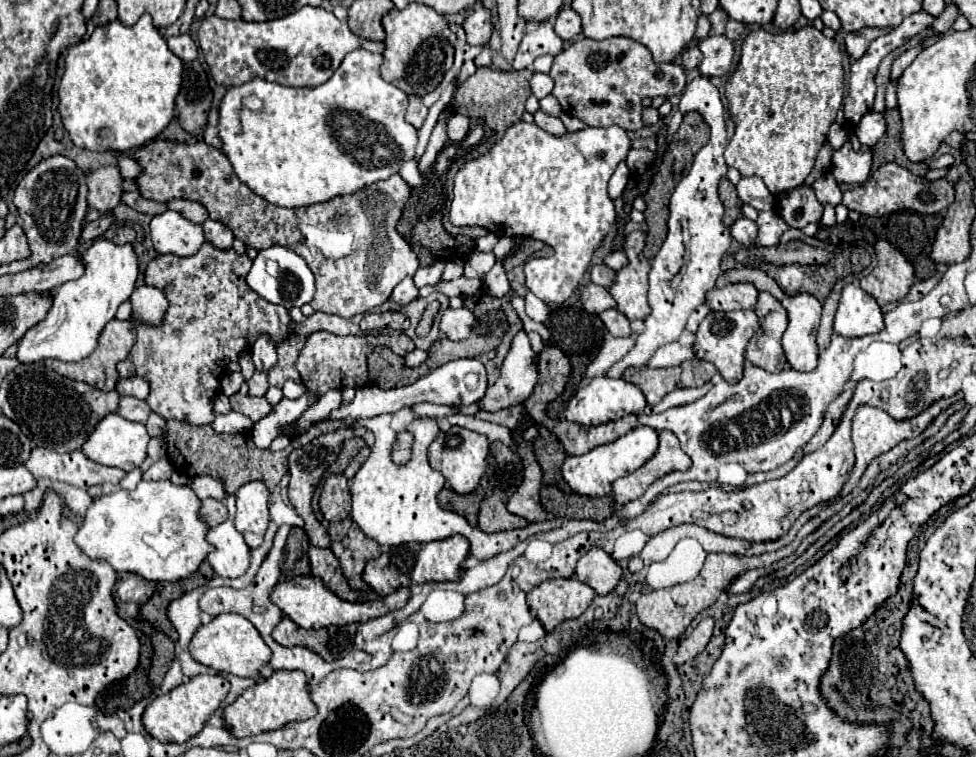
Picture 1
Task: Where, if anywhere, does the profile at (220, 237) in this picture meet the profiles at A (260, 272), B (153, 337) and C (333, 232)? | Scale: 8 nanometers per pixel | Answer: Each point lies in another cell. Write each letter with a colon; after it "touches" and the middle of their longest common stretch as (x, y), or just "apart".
A: apart
B: touches (216, 245)
C: touches (223, 224)

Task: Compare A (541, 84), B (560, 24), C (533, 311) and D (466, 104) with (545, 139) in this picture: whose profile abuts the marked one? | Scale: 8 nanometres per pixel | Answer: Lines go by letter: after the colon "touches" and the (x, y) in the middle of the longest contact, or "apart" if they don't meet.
A: apart
B: apart
C: touches (539, 297)
D: touches (506, 130)

